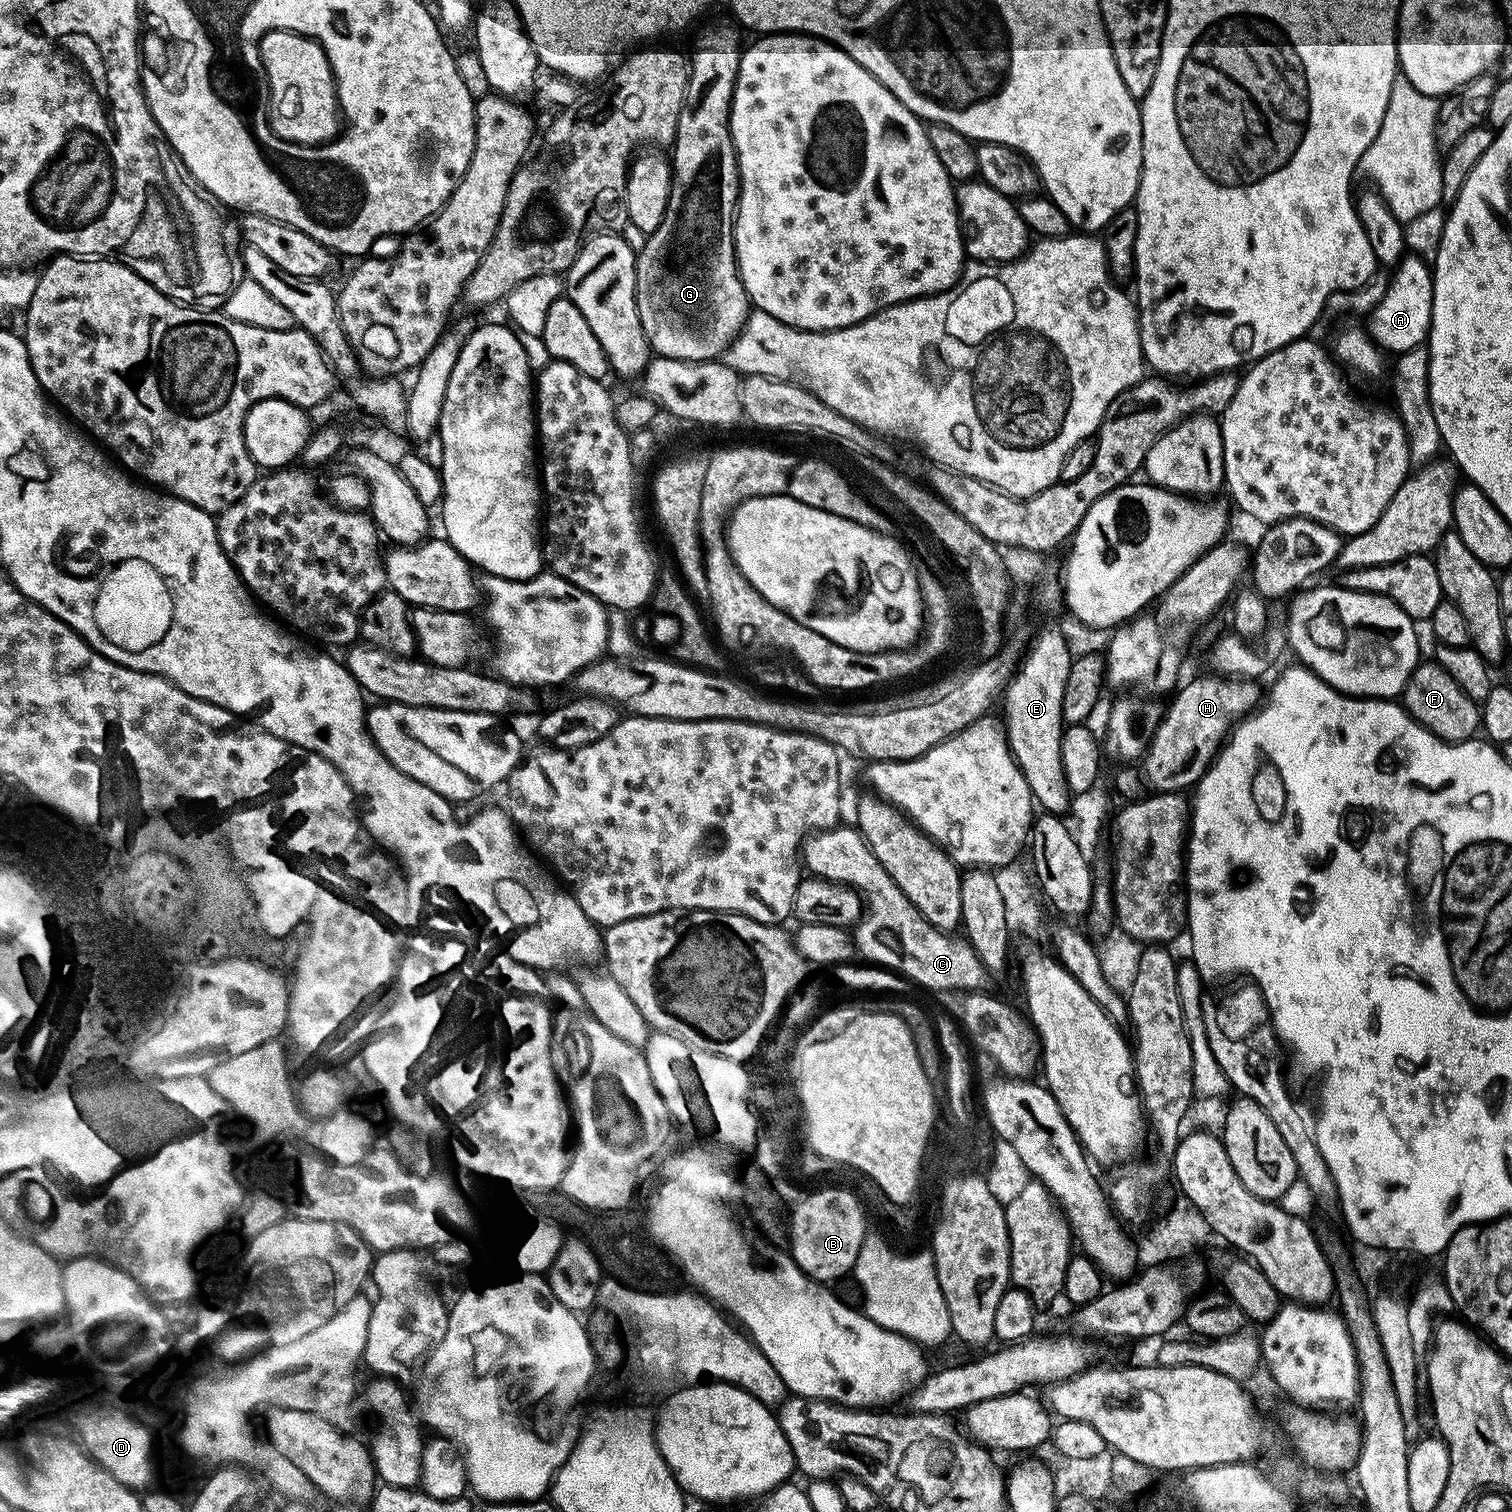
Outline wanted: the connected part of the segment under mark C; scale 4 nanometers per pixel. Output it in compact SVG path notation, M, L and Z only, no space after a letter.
M855 827L822 828L804 838L802 864L816 878L833 880L860 893L862 911L854 925L854 948L865 956L865 961L891 970L901 977L913 980L932 992L979 992L987 989L990 973L967 939L934 927L898 890L894 878L886 874L886 866L874 858L863 834Z

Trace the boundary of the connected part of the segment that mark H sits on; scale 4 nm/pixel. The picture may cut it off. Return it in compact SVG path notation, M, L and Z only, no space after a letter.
M1215 674L1207 675L1190 681L1184 689L1181 687L1171 697L1171 699L1173 698L1172 705L1168 704L1163 709L1160 725L1157 726L1156 732L1148 743L1147 751L1142 756L1142 775L1149 785L1153 784L1153 789L1156 792L1179 792L1191 789L1196 781L1204 775L1208 765L1215 760L1216 753L1220 751L1228 733L1245 716L1255 712L1261 703L1262 688L1260 692L1261 685L1257 681Z

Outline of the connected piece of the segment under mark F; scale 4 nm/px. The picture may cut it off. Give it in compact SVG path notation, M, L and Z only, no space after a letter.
M1432 660L1421 661L1412 671L1402 693L1402 706L1424 728L1430 729L1436 737L1448 743L1460 743L1471 739L1482 724L1482 710L1479 703L1469 698L1457 686L1454 678Z

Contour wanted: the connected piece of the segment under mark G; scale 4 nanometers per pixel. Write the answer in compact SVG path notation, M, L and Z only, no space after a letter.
M731 19L716 20L713 24L699 25L700 33L692 44L692 56L690 52L690 67L688 70L688 85L684 91L684 101L678 114L678 126L676 127L676 139L670 148L670 163L672 166L672 189L670 198L666 202L666 214L658 226L658 230L647 233L644 245L639 245L636 254L636 305L638 306L638 318L642 322L642 330L648 339L649 349L656 356L665 356L675 360L715 360L728 349L732 339L740 333L740 327L747 320L750 311L750 301L746 290L740 281L738 266L736 265L736 251L734 250L734 238L732 237L732 221L736 219L736 199L740 196L740 171L736 165L736 151L732 145L732 135L728 129L728 110L732 104L734 82L740 65L741 29Z

